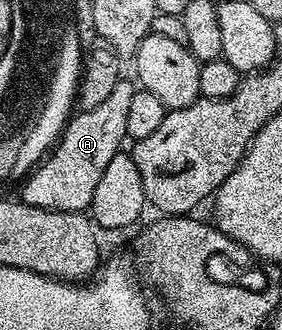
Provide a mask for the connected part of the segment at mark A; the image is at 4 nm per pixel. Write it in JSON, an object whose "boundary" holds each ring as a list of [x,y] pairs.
{"boundary":[[[121,80],[117,88],[113,88],[113,93],[102,104],[97,104],[97,108],[79,110],[66,123],[54,149],[27,174],[21,201],[46,210],[83,212],[90,207],[101,172],[109,168],[109,160],[120,153],[122,146],[119,145],[127,138],[125,123],[129,120],[129,103],[137,89],[136,83],[131,82]]]}

